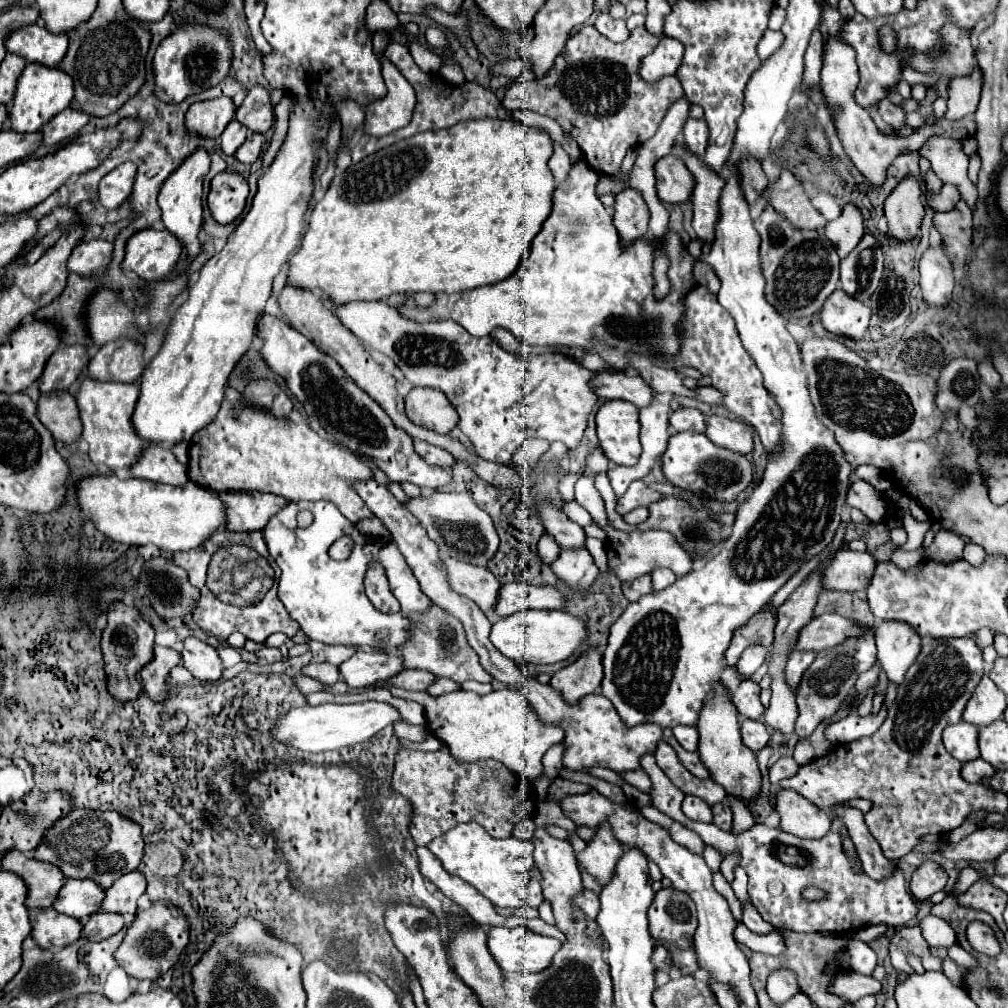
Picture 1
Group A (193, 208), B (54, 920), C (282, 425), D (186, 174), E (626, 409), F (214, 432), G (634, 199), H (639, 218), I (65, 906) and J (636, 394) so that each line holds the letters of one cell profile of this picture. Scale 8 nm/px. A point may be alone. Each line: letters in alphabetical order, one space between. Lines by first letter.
A D
B
C F
E
G H
I
J

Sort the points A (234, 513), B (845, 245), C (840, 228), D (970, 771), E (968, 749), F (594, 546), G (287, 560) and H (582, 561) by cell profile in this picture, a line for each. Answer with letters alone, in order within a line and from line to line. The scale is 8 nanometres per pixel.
A
B C
D
E
F
G
H

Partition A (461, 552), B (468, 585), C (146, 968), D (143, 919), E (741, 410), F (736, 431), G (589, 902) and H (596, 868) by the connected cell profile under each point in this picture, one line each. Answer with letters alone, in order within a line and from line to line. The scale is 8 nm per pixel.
A
B
C D
E
F
G
H

